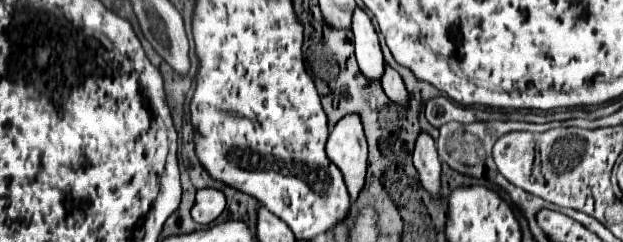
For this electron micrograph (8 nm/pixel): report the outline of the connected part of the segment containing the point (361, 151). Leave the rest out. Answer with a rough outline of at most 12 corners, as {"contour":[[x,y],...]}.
{"contour":[[359,116],[337,122],[327,158],[343,172],[351,202],[367,176]]}

